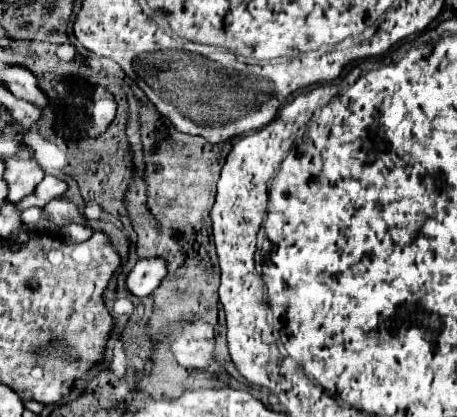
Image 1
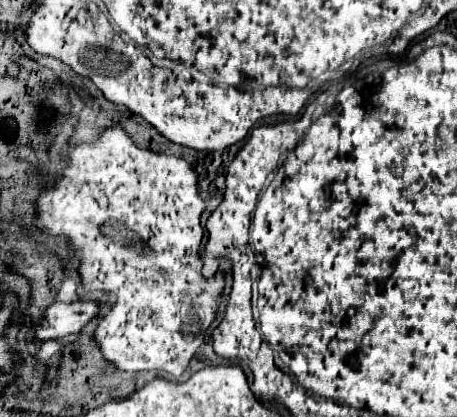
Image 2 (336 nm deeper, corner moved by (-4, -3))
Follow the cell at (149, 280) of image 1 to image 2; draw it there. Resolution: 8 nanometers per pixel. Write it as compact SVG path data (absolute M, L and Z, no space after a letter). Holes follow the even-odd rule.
M55 301L45 313L47 321L41 327L37 327L37 337L39 339L61 339L67 335L75 335L91 319L99 315L101 307L103 305L97 301L73 301L73 303Z

